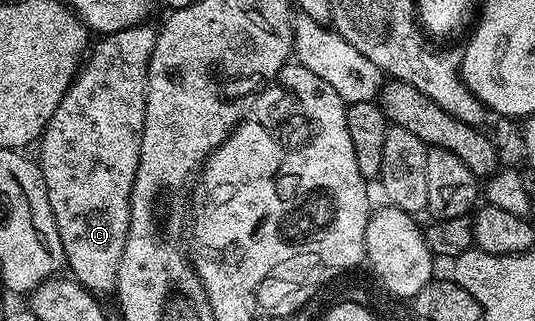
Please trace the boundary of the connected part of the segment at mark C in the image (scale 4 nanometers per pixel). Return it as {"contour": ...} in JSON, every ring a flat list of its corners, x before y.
{"contour":[[146,22,139,26,131,26,127,30,119,30,110,36,102,36,92,45,91,51,86,55,80,72,73,80,73,85,63,94,55,114,51,114,49,124,45,127,45,133,40,138,39,163,41,173,47,182,47,198,51,202,51,214,55,214,55,226,59,226,59,242,63,242,65,251,65,263,72,279,82,284,86,290,92,292,98,298,112,297,117,291,117,279,119,278,119,262,123,258,125,243,129,237,129,203,133,200,133,183,139,166,139,154,143,146,145,95,147,94,147,78,149,77,149,63,151,54,155,50,158,29,152,28,152,23]]}

